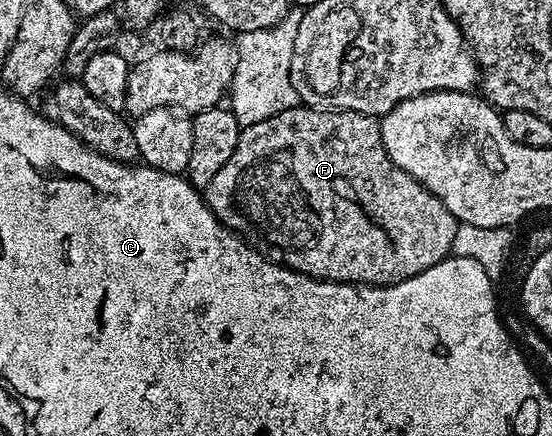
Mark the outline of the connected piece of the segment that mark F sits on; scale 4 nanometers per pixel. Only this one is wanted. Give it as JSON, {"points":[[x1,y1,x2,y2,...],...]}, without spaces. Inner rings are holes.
{"points":[[296,106,293,108,286,108,284,112,280,112,279,115,274,116,271,120,266,120,265,122,257,122,256,124,244,127,239,134,239,141,237,142,237,151,241,152,243,156,249,156,249,162,255,158,255,156,259,156,259,154,265,154,263,158,261,158,261,162,259,162,259,173,267,174,272,170,276,170,279,172,282,179,289,180,291,184,295,184,295,188,299,188,299,196,303,196,303,204,307,204,307,208,299,208,299,212,311,212,311,216,315,216,315,230,319,232,319,240,321,240,321,236,327,232,327,234,331,234,333,230,335,232,345,232,347,234,347,240,349,240,349,236,351,236,351,240,367,240,367,228,389,228,389,240,381,240,381,246,385,246,385,250,383,250,383,254,385,254,385,264,383,264,383,254,381,254,381,262,379,262,379,256,375,256,373,254,373,258,377,258,377,262,371,266,371,254,355,254,355,256,351,256,349,252,345,252,343,248,339,250,339,248,335,248,333,244,325,244,325,242,321,242,323,246,315,245,313,250,305,250,305,254,299,254,299,256,293,256,293,258,289,258,289,260,285,261,283,264,283,234,287,234,287,228,295,228,295,224,291,224,291,216,287,216,287,208,247,208,247,186,245,184,238,184,237,189,234,192,233,204,237,209,238,215,243,218,243,228,248,232,249,235,255,236,255,241,253,241,254,247,256,249,262,250,267,259,277,263,282,264,284,268,293,268,297,272,306,272,310,274,310,272,315,269,315,267,321,268,323,266,323,254,325,254,325,268,327,268,327,272,325,272,325,280,332,280,334,284,358,284,360,286,382,286,385,284,395,284,398,280,414,280,417,274,421,274,426,268,431,268,435,264,440,264,443,260,446,260,449,253,452,251,453,245,456,243,456,229,457,229,457,221,454,216,452,216,450,210,438,200,431,191,429,191,426,186,421,183,419,180,414,180,408,172,405,170,401,170,398,168,394,162,392,162,389,154,385,150,385,146,383,145,383,139,381,138,381,130,379,129,380,121,373,116,366,116,365,114,361,114,360,112,341,112,338,110,324,110,321,108,313,108,310,106]]}

